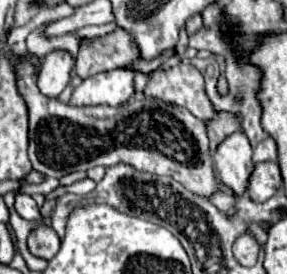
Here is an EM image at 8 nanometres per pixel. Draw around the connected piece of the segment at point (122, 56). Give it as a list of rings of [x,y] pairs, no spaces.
[[[115,30],[115,32],[111,32],[111,34],[103,36],[103,38],[95,38],[95,40],[83,38],[81,40],[81,50],[79,50],[79,56],[77,56],[77,62],[75,62],[75,70],[83,80],[89,78],[89,76],[95,76],[99,72],[109,72],[109,70],[115,70],[115,68],[129,68],[129,70],[135,70],[135,72],[149,74],[149,72],[157,70],[173,54],[175,54],[175,48],[169,48],[169,50],[161,52],[157,58],[153,58],[153,60],[145,60],[141,56],[141,52],[139,52],[139,46],[133,40],[133,36],[127,30]]]

